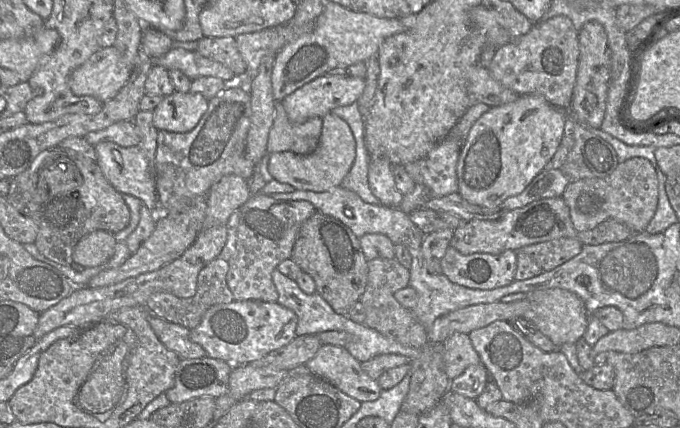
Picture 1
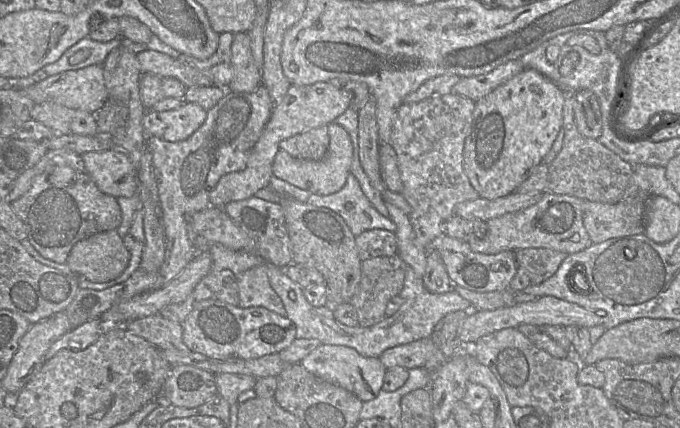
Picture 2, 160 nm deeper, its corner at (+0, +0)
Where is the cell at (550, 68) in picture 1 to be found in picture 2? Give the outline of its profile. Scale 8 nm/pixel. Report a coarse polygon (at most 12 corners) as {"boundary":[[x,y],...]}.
{"boundary":[[519,59],[461,77],[452,93],[477,102],[525,69]]}

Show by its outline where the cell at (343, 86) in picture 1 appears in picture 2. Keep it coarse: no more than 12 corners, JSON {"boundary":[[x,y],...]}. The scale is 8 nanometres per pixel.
{"boundary":[[330,82],[291,85],[248,158],[210,205],[267,186],[282,140],[328,126],[351,106]]}

